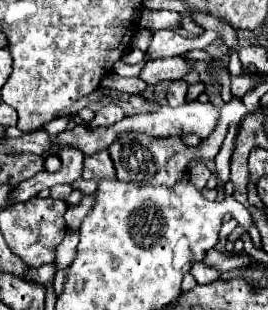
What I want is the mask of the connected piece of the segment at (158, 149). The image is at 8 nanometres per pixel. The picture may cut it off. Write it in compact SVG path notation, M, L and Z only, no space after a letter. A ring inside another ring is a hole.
M233 97L233 101L221 105L219 113L221 115L219 115L219 123L217 123L215 131L199 147L189 147L181 139L153 139L143 133L119 135L119 139L115 139L115 143L111 143L111 147L109 147L109 155L115 165L117 179L135 183L135 185L167 185L167 187L175 185L183 177L183 171L187 169L189 161L193 161L195 157L210 160L215 158L221 151L221 145L223 145L223 139L225 139L225 133L227 133L231 121L241 121L247 115L247 109L241 99ZM211 139L215 139L215 143Z

